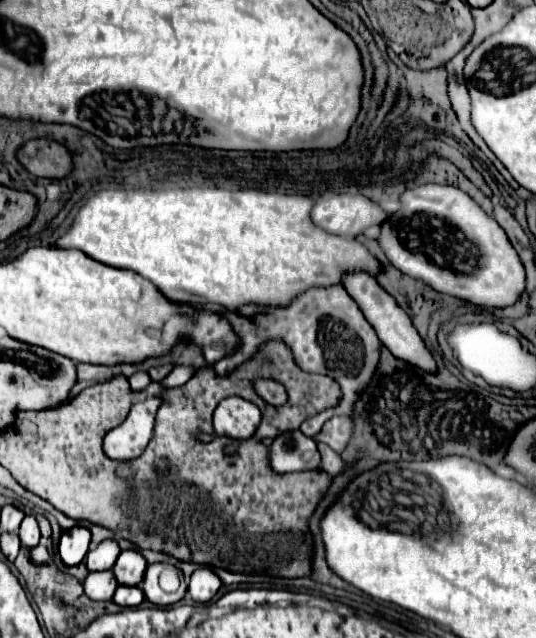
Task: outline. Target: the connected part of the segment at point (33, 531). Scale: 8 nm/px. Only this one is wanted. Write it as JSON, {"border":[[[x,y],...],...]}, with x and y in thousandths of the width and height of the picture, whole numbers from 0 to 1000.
{"border":[[[47,809],[47,812],[43,812],[39,831],[35,831],[35,843],[39,843],[39,850],[43,850],[47,856],[54,856],[54,859],[73,853],[73,843],[76,843],[76,837],[73,837],[73,821],[69,821],[69,815],[65,815],[62,809]]]}

